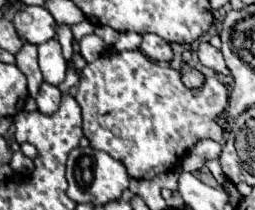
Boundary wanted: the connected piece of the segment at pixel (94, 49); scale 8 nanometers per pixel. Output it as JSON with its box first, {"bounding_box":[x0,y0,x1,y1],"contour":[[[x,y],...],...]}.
{"bounding_box":[80,33,108,63],"contour":[[[94,33],[84,35],[84,37],[80,39],[80,53],[82,53],[82,57],[86,59],[86,63],[96,61],[96,59],[102,57],[106,51],[108,51],[108,45],[106,45],[98,35],[94,35]]]}

